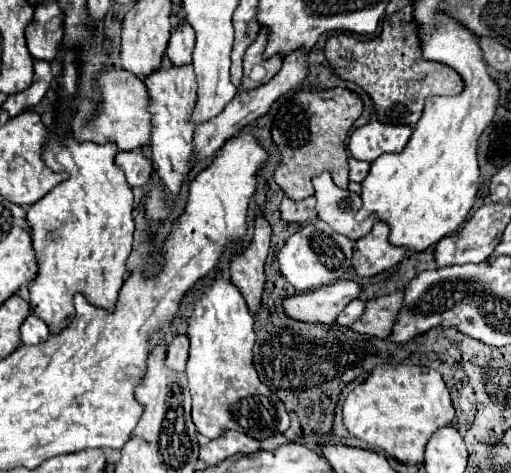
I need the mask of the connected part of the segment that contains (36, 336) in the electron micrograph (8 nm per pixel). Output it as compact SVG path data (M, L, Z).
M27 316L27 320L21 326L21 340L23 344L39 344L49 338L49 328L43 324L39 316Z

